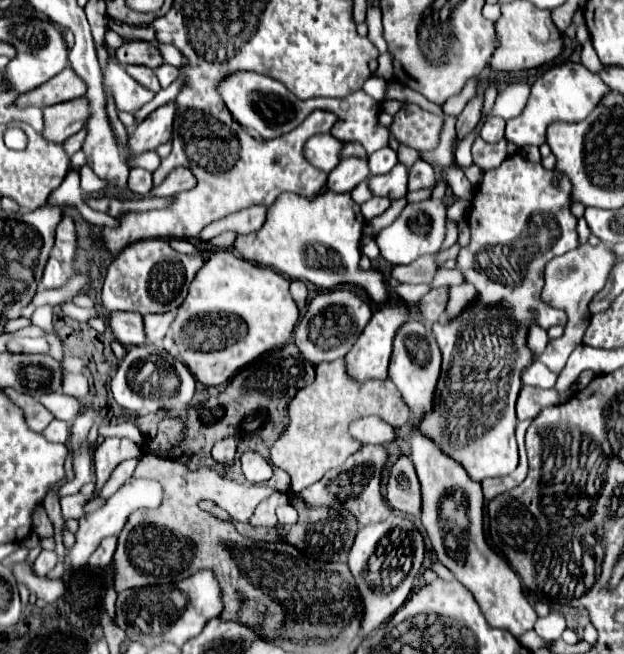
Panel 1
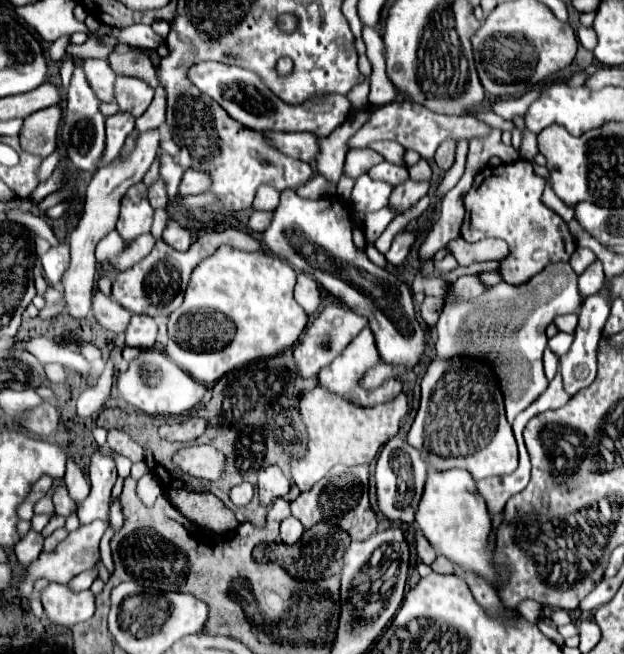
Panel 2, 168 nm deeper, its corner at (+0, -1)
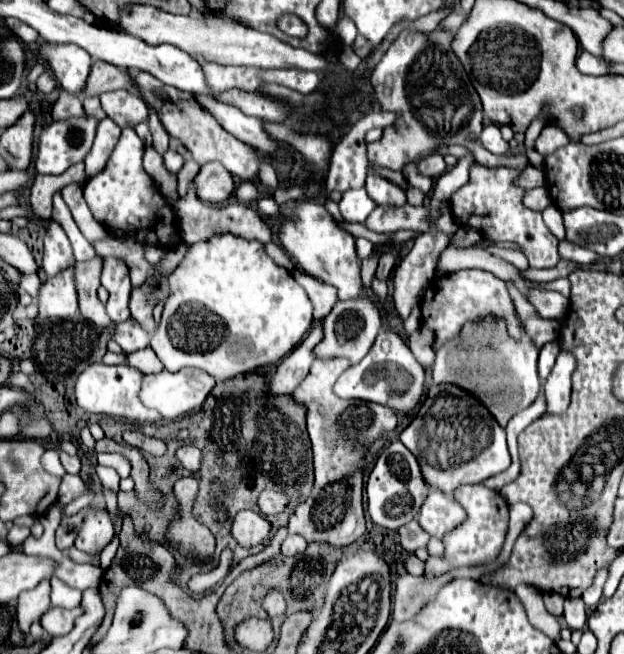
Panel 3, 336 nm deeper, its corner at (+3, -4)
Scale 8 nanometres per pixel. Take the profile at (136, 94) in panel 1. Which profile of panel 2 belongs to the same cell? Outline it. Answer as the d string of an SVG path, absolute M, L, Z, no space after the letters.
M85 58L81 64L87 84L95 92L95 96L101 102L111 102L113 100L113 84L115 84L115 72L111 66L107 66L107 60L101 58Z

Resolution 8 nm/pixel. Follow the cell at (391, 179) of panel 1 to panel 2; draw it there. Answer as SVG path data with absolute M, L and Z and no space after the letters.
M363 174L355 180L349 202L357 212L363 212L363 214L377 212L387 206L387 198L391 196L391 190L393 188L387 186L385 182L375 182L367 174Z

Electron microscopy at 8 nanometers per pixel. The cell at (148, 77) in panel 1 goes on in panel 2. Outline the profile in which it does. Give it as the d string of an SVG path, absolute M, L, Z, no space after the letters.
M117 76L115 80L115 102L121 112L129 112L131 116L141 116L153 100L153 88L143 80Z

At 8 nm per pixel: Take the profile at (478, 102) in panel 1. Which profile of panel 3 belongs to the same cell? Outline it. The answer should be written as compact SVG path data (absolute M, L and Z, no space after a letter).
M428 155L418 163L418 169L420 169L420 173L424 173L428 177L438 177L446 171L446 163L440 155Z

